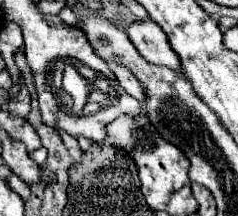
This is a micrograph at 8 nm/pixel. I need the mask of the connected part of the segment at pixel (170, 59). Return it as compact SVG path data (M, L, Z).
M150 19L134 21L128 27L128 37L134 43L136 51L140 51L140 55L144 59L148 59L148 63L164 65L176 73L182 73L180 57L172 51L168 37L154 21L150 21Z

